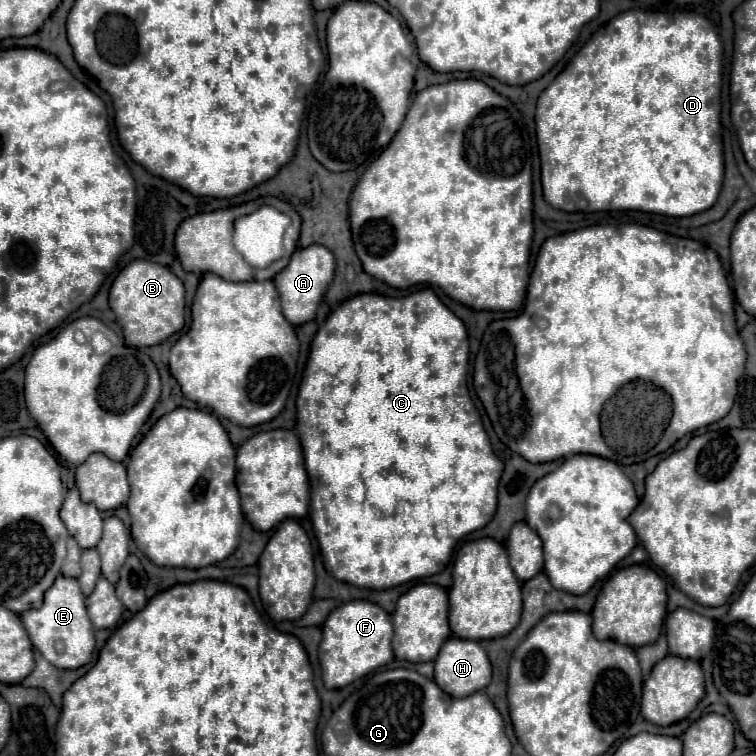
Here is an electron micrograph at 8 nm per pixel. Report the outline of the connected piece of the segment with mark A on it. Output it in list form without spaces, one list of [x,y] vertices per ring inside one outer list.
[[[312,244],[308,248],[298,248],[292,254],[288,266],[274,276],[274,284],[280,294],[284,318],[294,326],[310,322],[314,318],[316,308],[318,308],[328,284],[332,282],[332,278],[334,278],[334,256],[326,246]]]

